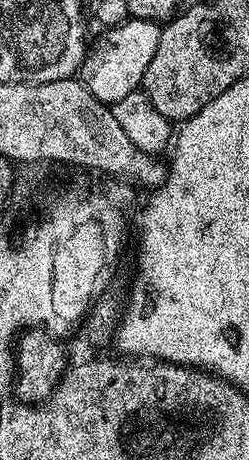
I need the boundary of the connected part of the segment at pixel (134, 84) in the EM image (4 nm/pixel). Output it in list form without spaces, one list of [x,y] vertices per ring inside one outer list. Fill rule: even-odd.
[[[128,18],[122,25],[107,27],[87,47],[85,60],[79,67],[78,78],[102,103],[113,106],[141,87],[144,72],[160,44],[162,26],[154,21]]]

